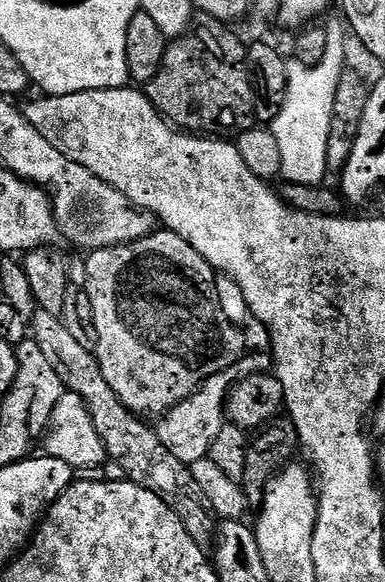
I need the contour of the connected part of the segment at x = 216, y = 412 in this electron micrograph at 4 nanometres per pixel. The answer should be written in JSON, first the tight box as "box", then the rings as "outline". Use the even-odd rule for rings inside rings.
{"box":[156,353,274,464],"outline":[[[247,353],[234,366],[229,366],[222,374],[217,374],[203,382],[189,398],[178,402],[165,414],[157,419],[156,429],[160,444],[176,456],[176,460],[187,464],[207,457],[212,448],[212,440],[216,438],[220,428],[224,425],[226,413],[226,396],[234,386],[235,382],[252,376],[253,374],[269,374],[274,369],[274,360],[269,353],[253,354]]]}

